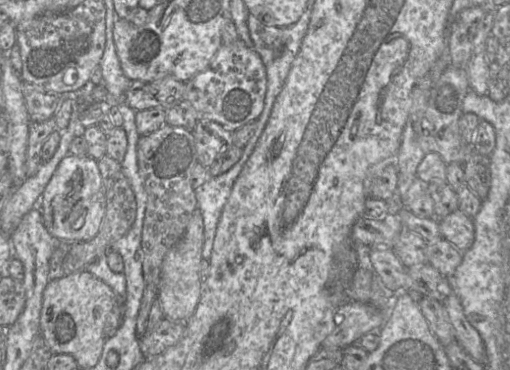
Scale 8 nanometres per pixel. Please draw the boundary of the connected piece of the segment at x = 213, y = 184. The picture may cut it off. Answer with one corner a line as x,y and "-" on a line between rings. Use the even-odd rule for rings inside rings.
265,123
260,134
253,134
247,144
243,147
240,160
228,171
217,176
209,176
207,181
195,189
197,205
201,211
204,223
204,244
202,256
209,260
213,246
218,223
223,208
231,194
233,185
246,161
251,156
260,139
267,123

